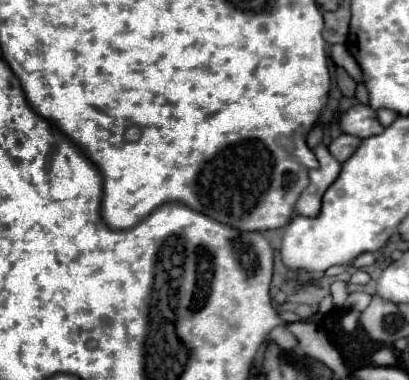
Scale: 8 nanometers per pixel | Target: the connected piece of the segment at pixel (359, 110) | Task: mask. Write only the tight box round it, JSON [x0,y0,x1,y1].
[340,104,384,138]

